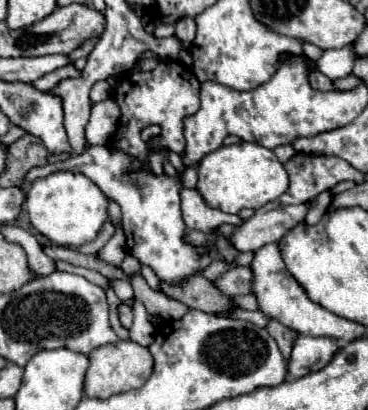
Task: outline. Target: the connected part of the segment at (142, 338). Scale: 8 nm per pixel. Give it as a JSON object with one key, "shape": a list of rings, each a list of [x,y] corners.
{"shape":[[[133,298],[133,312],[135,312],[135,320],[133,320],[133,326],[129,328],[131,340],[147,348],[147,346],[153,342],[155,328],[153,328],[153,324],[149,322],[149,314],[147,314],[143,302],[137,300],[137,298]]]}

